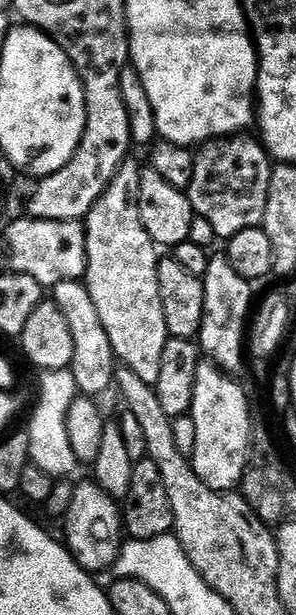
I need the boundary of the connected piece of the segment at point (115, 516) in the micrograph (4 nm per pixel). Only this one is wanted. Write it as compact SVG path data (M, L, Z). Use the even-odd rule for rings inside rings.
M88 481L75 486L74 500L71 501L63 523L65 544L85 571L97 573L115 566L124 535L122 513L119 504L95 482Z

